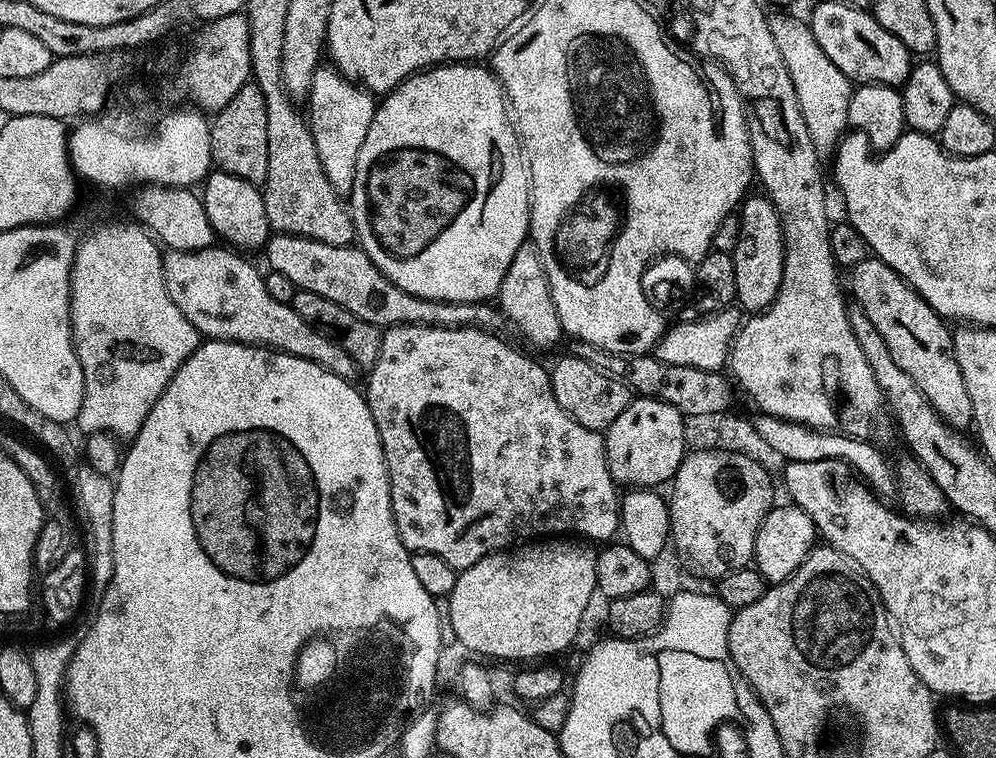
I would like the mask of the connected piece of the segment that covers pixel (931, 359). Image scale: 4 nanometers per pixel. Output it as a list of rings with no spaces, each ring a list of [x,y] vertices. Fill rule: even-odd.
[[[875,258],[863,260],[851,269],[850,276],[855,303],[866,310],[866,318],[870,318],[882,338],[886,338],[886,347],[894,362],[914,378],[914,386],[926,394],[930,406],[938,410],[950,427],[967,429],[972,424],[970,394],[966,394],[962,370],[958,370],[949,325],[893,268],[886,266],[886,262]]]

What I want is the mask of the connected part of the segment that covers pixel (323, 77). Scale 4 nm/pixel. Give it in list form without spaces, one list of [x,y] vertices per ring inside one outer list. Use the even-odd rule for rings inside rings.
[[[321,66],[314,70],[312,85],[306,97],[307,104],[306,119],[318,150],[318,162],[322,162],[326,178],[330,178],[330,186],[334,186],[342,198],[347,197],[354,186],[362,142],[366,142],[370,122],[378,107],[377,97],[359,83],[347,80],[335,66]]]

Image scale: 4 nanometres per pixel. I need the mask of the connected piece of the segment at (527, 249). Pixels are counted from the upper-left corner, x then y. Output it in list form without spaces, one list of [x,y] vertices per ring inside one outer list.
[[[526,242],[514,254],[502,278],[498,307],[505,321],[509,325],[513,324],[536,348],[552,348],[559,342],[560,336],[565,335],[564,327],[558,318],[558,310],[554,306],[554,298],[550,294],[546,270],[531,243]]]

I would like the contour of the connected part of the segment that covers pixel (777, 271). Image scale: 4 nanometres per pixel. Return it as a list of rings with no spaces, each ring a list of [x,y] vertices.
[[[763,194],[749,195],[741,203],[738,215],[740,237],[738,246],[730,253],[734,262],[735,303],[745,313],[755,314],[769,308],[778,294],[778,286],[782,282],[782,270],[784,269],[784,235],[780,229],[780,219],[776,208],[772,205],[772,201]]]

